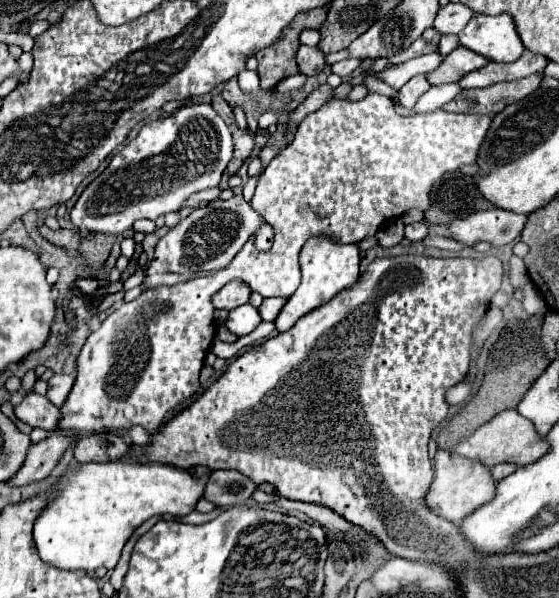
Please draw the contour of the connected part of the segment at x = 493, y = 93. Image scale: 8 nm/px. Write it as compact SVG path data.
M531 74L529 78L513 82L497 82L487 88L463 90L453 102L443 106L443 110L461 112L461 114L497 114L507 104L535 92L541 84L541 78L543 74Z

